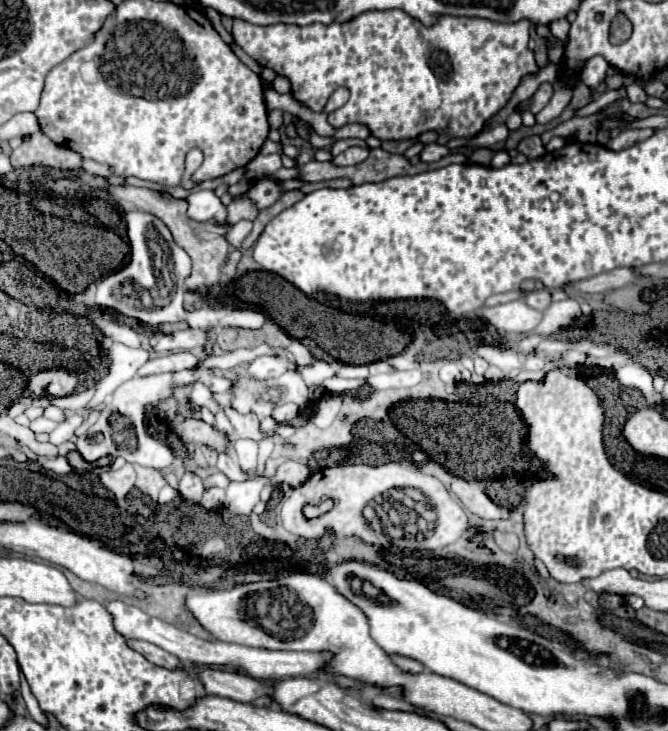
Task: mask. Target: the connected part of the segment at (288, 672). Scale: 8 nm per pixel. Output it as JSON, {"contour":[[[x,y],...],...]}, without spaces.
{"contour":[[[112,599],[108,603],[104,603],[106,611],[112,615],[114,621],[114,629],[118,633],[122,633],[124,637],[132,637],[132,639],[144,639],[148,643],[154,643],[166,651],[170,651],[172,655],[180,657],[182,661],[188,661],[192,665],[202,665],[202,667],[226,667],[226,665],[236,665],[240,667],[244,673],[248,673],[254,679],[268,679],[268,681],[278,681],[284,677],[296,677],[296,675],[310,675],[314,671],[318,671],[326,661],[328,655],[324,653],[296,653],[296,651],[268,651],[268,649],[250,649],[244,645],[234,645],[234,643],[224,643],[224,641],[206,641],[206,639],[198,639],[186,631],[176,629],[170,623],[164,623],[156,617],[150,617],[148,613],[144,613],[142,609],[138,609],[132,603],[120,601],[120,599]]]}

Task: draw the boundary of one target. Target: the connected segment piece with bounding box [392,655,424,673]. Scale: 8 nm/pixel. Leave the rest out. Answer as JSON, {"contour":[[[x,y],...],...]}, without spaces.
{"contour":[[[392,655],[392,659],[394,659],[394,663],[396,663],[400,669],[404,669],[404,671],[408,671],[408,673],[420,673],[420,671],[424,671],[422,663],[418,663],[418,661],[414,661],[414,659],[394,657],[394,655]]]}

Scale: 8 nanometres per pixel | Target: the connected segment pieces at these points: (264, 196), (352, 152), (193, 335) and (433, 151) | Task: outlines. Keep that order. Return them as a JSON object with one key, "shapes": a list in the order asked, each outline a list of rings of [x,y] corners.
{"shapes":[[[[258,181],[248,191],[248,197],[258,205],[258,209],[266,209],[266,207],[270,207],[280,197],[278,183],[276,181]]],[[[350,147],[346,149],[344,153],[340,153],[338,157],[332,159],[334,165],[340,165],[340,167],[346,167],[346,165],[358,165],[362,163],[366,157],[368,157],[368,149],[366,147]]],[[[188,327],[184,331],[160,337],[156,351],[200,351],[206,343],[208,343],[208,331]]],[[[432,143],[432,145],[426,145],[420,153],[420,159],[430,163],[430,161],[440,161],[444,155],[448,155],[450,149],[444,147],[444,145],[438,145],[438,143]]]]}

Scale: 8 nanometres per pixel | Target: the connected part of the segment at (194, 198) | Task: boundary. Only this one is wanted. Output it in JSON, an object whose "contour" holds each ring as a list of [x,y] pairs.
{"contour":[[[196,191],[186,197],[188,201],[188,215],[194,221],[214,221],[218,225],[224,225],[228,219],[228,211],[220,197],[214,191]]]}

